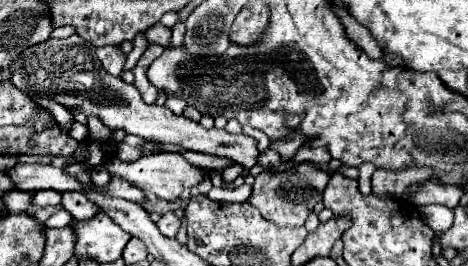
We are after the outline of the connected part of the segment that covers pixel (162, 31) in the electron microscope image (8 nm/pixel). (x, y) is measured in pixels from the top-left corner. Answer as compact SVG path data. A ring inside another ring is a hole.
M160 22L154 24L148 32L144 32L144 38L148 40L148 44L160 44L160 46L168 46L170 44L170 36L172 36L172 30L162 26Z

